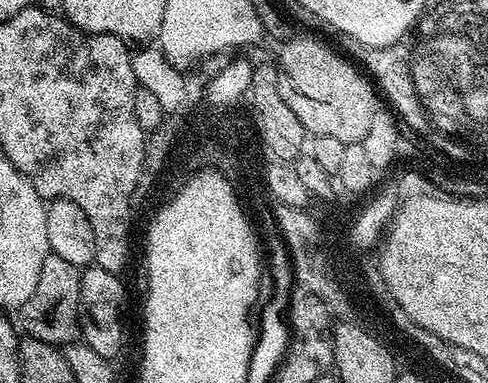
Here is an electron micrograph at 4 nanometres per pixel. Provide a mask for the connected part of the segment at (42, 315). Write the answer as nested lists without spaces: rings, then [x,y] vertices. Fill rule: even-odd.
[[[51,252],[42,264],[42,273],[38,276],[38,285],[30,300],[21,306],[18,311],[19,325],[24,325],[23,333],[29,338],[37,338],[46,344],[63,348],[70,342],[77,341],[80,334],[80,293],[82,280],[80,279],[81,267],[62,260],[62,256]]]

